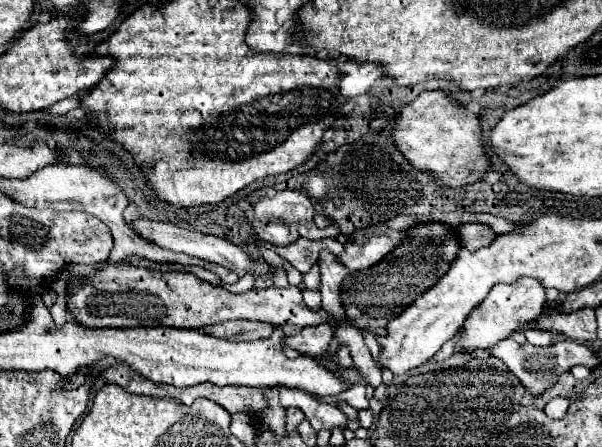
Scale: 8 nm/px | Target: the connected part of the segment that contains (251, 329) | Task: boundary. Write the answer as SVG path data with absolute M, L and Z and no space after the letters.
M229 320L205 326L205 332L229 340L261 340L273 334L273 326L267 322L253 322L253 320Z

